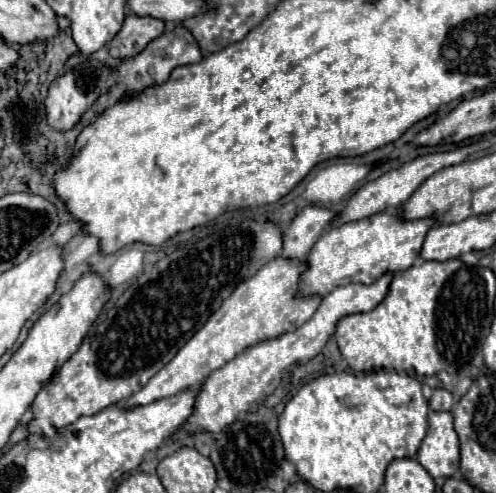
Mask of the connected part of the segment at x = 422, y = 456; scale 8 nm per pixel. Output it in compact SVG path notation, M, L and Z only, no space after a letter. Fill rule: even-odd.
M429 411L429 431L419 447L417 461L429 471L429 475L435 477L453 477L459 471L459 437L453 429L453 417L451 413L437 413Z

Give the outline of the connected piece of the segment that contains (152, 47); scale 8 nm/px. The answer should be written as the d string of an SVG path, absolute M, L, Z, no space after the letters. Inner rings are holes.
M177 25L173 31L167 31L161 37L157 37L153 43L149 43L149 47L145 47L145 51L141 51L135 59L123 61L121 67L117 69L117 81L125 83L127 93L141 91L141 87L163 83L169 77L169 73L173 71L173 67L199 63L201 59L203 59L203 55L201 55L199 43L193 37L193 33L189 29L185 29L183 25Z

